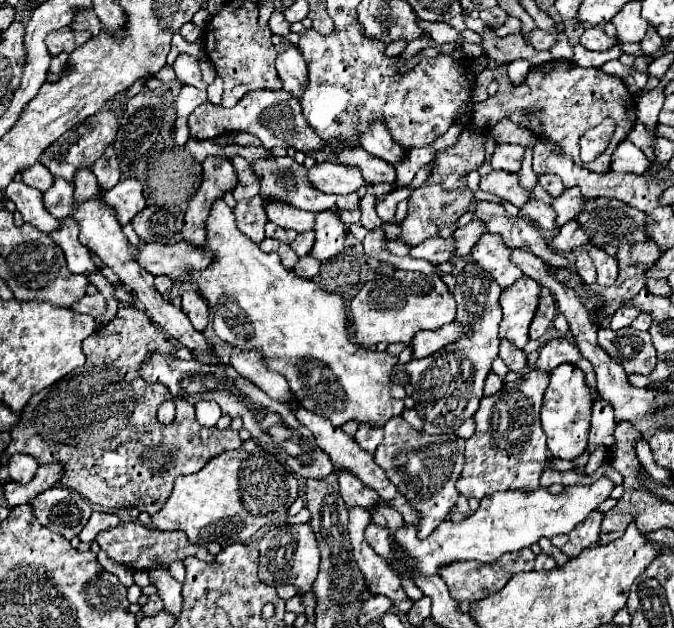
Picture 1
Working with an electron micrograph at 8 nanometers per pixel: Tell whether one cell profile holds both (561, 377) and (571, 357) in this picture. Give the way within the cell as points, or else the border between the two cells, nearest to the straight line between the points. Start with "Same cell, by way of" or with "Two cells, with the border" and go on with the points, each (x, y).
Two cells, with the border (549, 373), (552, 373), (562, 364), (574, 365), (584, 372), (586, 384), (591, 388), (592, 392)

